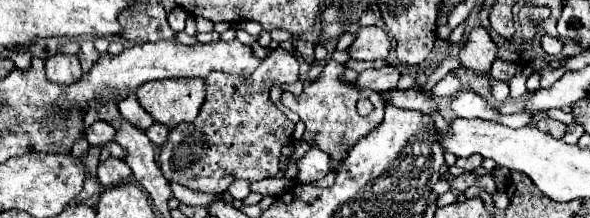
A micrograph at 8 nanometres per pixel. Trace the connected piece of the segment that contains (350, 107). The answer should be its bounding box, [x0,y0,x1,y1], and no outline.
[282,60,384,172]

